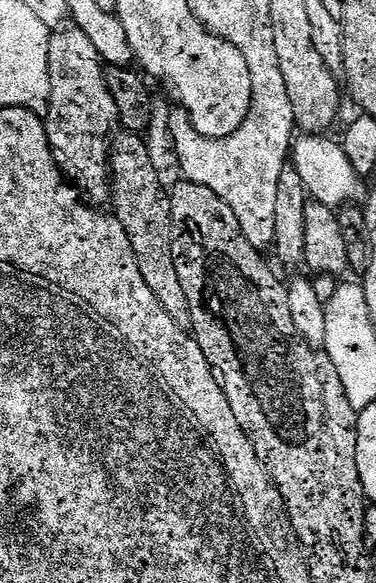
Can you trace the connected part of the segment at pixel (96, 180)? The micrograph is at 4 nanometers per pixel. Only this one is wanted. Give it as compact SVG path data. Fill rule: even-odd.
M64 26L49 35L47 44L47 76L50 79L48 97L49 141L54 144L66 142L70 156L99 156L94 162L83 162L80 158L59 159L60 169L69 177L78 177L81 189L89 201L103 206L111 199L111 170L108 153L111 136L119 125L114 98L106 88L105 67L94 44L86 34L75 26Z

